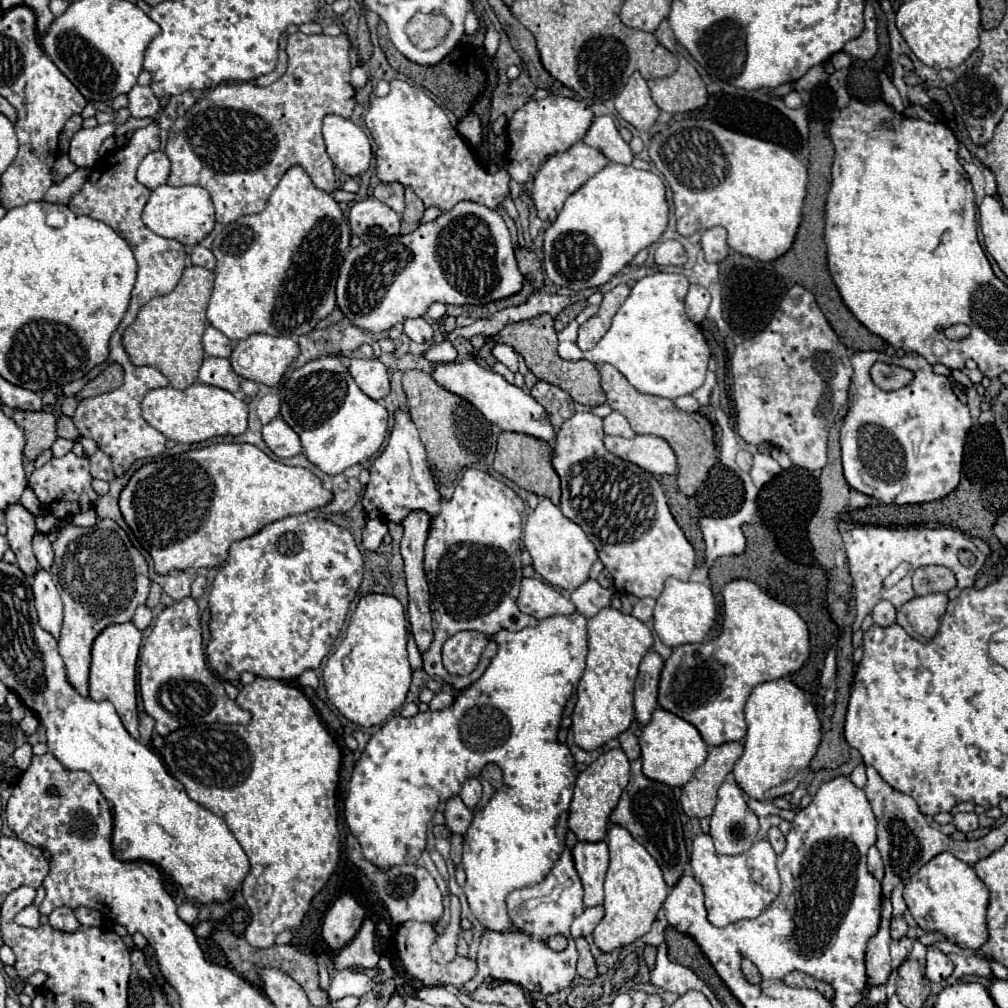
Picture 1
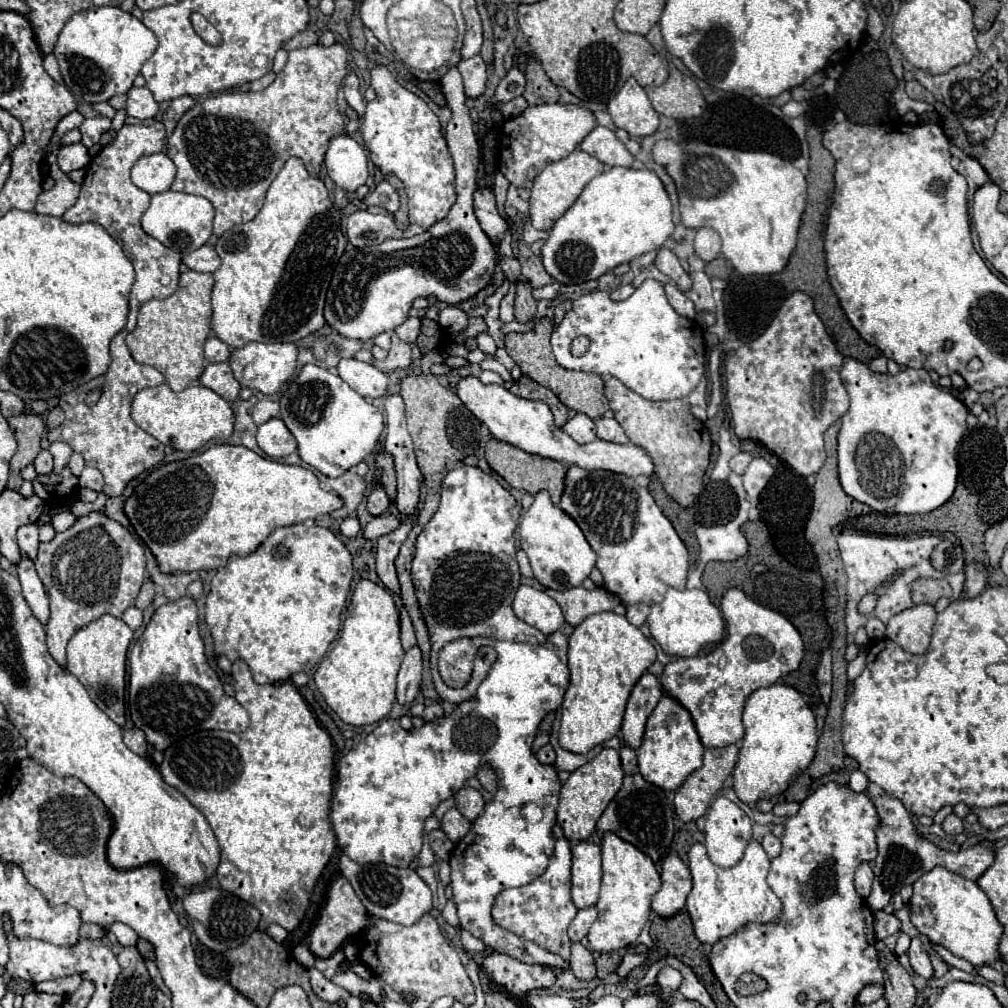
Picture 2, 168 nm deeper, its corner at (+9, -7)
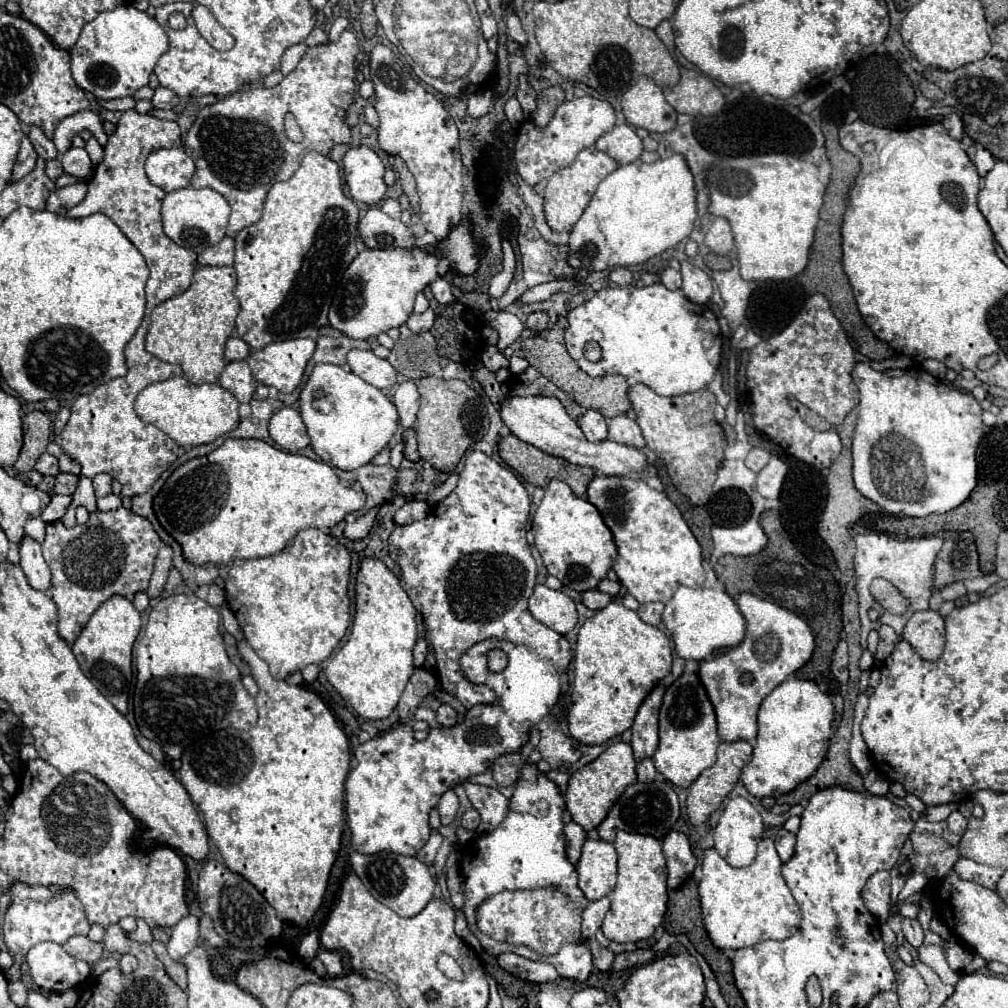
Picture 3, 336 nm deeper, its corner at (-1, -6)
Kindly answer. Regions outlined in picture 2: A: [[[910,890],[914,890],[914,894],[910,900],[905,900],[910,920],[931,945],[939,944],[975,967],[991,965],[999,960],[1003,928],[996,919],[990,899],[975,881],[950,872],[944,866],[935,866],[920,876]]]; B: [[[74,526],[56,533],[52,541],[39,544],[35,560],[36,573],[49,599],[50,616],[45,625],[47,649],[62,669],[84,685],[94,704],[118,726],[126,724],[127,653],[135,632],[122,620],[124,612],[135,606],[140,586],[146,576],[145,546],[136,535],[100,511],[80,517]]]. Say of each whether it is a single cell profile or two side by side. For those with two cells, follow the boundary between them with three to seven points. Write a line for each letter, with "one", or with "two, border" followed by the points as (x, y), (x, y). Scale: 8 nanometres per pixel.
A: one
B: two, border (121, 619), (105, 613), (84, 625), (67, 642), (66, 669)

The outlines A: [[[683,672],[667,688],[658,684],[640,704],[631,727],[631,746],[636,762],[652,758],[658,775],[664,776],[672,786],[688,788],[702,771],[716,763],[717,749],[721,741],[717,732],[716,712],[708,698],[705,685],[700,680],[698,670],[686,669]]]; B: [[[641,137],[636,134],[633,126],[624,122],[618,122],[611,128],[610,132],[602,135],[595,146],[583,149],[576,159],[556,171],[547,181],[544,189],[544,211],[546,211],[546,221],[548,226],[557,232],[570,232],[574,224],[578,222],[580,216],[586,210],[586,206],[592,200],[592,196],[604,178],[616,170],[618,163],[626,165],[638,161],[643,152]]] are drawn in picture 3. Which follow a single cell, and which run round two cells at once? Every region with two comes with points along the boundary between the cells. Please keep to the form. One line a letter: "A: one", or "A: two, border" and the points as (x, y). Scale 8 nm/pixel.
A: two, border (665, 687), (658, 711), (658, 743), (652, 757)
B: two, border (594, 146), (609, 154), (617, 163)

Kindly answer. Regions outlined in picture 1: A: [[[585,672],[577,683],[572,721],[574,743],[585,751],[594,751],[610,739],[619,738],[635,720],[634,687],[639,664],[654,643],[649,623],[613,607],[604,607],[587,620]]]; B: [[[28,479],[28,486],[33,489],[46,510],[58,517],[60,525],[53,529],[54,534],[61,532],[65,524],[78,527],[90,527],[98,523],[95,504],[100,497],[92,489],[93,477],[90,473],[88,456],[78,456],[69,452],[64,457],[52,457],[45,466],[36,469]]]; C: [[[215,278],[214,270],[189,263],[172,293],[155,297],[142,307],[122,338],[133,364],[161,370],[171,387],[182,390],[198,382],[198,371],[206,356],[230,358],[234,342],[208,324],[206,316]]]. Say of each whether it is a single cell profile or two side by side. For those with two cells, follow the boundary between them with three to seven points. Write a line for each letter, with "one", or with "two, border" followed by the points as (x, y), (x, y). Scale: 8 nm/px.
A: one
B: one
C: two, border (208, 324), (204, 328), (201, 337), (203, 350), (206, 355)

